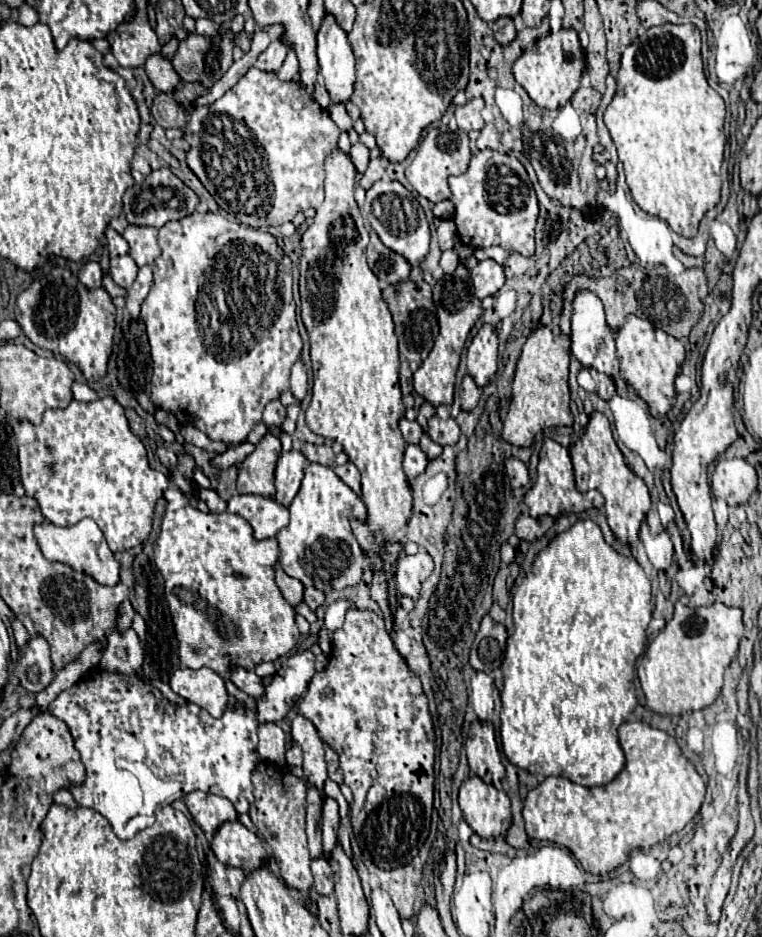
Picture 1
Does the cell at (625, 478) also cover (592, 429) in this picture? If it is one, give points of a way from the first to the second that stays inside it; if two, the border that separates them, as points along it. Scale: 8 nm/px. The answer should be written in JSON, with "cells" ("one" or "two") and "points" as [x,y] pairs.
{"cells":"one","points":[[615,474],[607,454]]}

